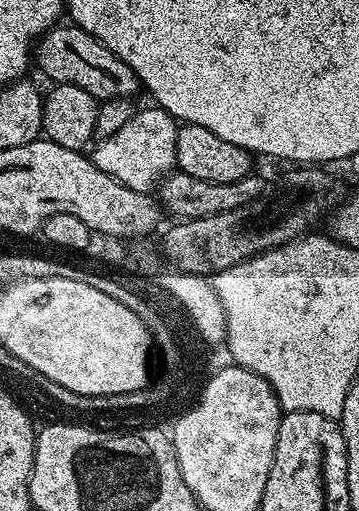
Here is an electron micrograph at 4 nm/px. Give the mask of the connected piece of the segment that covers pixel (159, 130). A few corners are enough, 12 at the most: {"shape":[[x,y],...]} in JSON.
{"shape":[[162,107],[91,151],[100,171],[152,192],[177,167],[178,120]]}

